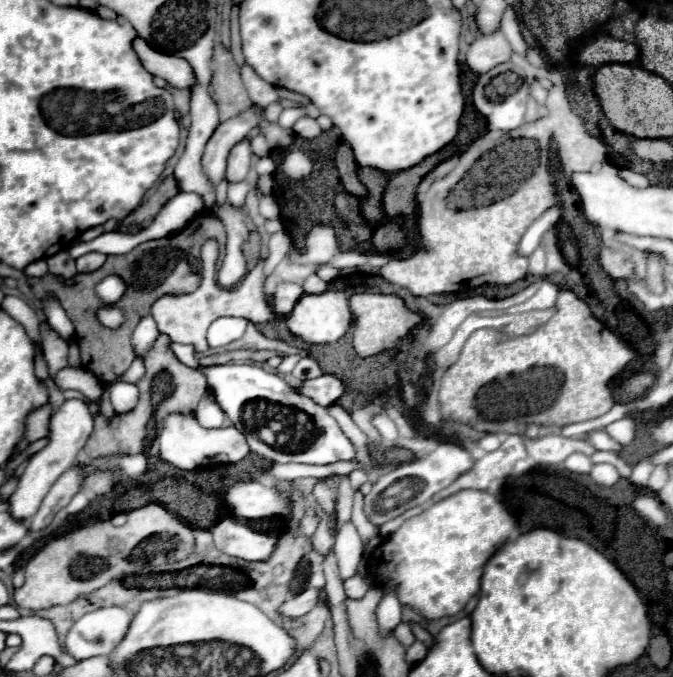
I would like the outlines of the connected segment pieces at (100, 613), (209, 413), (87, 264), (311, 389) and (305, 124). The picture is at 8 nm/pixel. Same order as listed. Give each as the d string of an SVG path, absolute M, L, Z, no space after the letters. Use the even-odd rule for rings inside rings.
M120 606L94 610L70 628L64 648L76 660L110 654L126 636L130 622L132 614Z
M206 392L204 398L200 400L196 410L196 420L204 428L222 428L224 412L218 408L218 404L214 404L214 396L210 396L210 392Z
M90 252L90 254L86 254L86 256L76 260L76 268L78 268L78 272L94 272L94 270L98 270L106 262L106 258L108 258L106 254Z
M322 374L318 378L304 380L298 392L316 400L320 406L330 406L338 402L338 398L344 394L344 384L332 374Z
M308 116L300 118L300 120L298 120L296 124L294 124L294 132L296 132L298 136L306 138L306 140L312 140L312 138L318 138L318 136L322 134L320 126L316 124L316 120L314 120L314 118L308 118Z

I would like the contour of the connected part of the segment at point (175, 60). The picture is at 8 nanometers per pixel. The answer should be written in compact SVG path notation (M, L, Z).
M142 38L134 40L134 50L140 56L144 68L154 76L164 78L170 86L180 88L180 90L190 90L196 84L194 70L184 58L160 54L160 52L152 50Z

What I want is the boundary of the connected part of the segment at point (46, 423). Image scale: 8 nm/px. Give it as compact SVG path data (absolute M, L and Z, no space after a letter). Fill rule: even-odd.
M46 404L46 406L42 406L40 410L36 410L34 414L28 416L26 436L24 436L22 444L18 446L16 454L22 452L22 450L24 450L28 444L32 444L34 440L48 436L48 432L50 432L50 416L52 416L52 404Z

